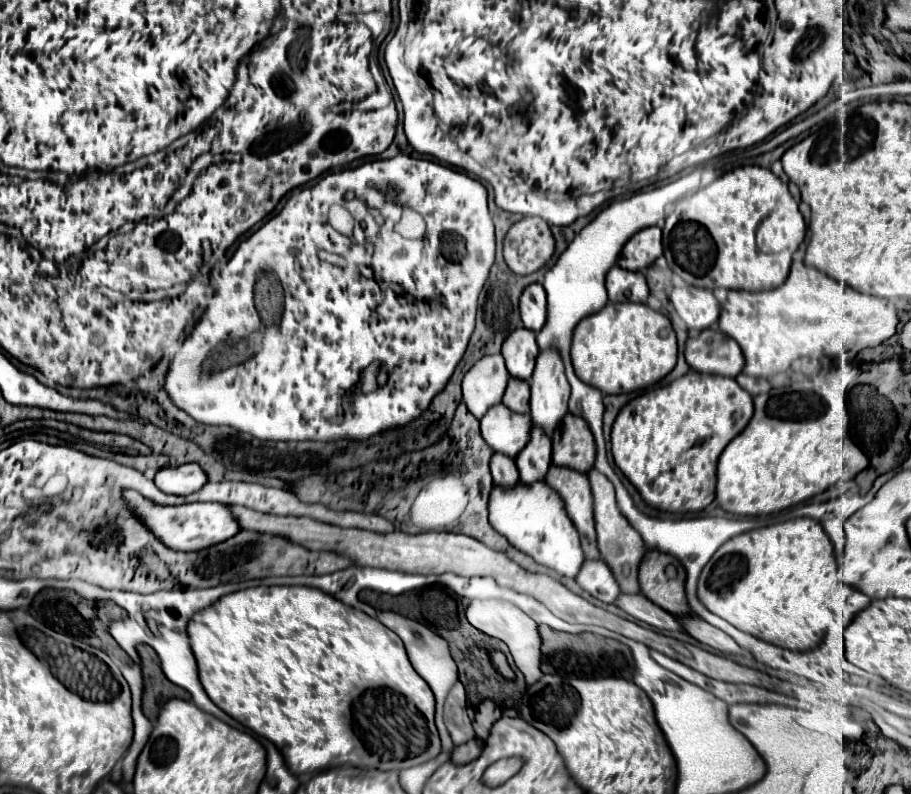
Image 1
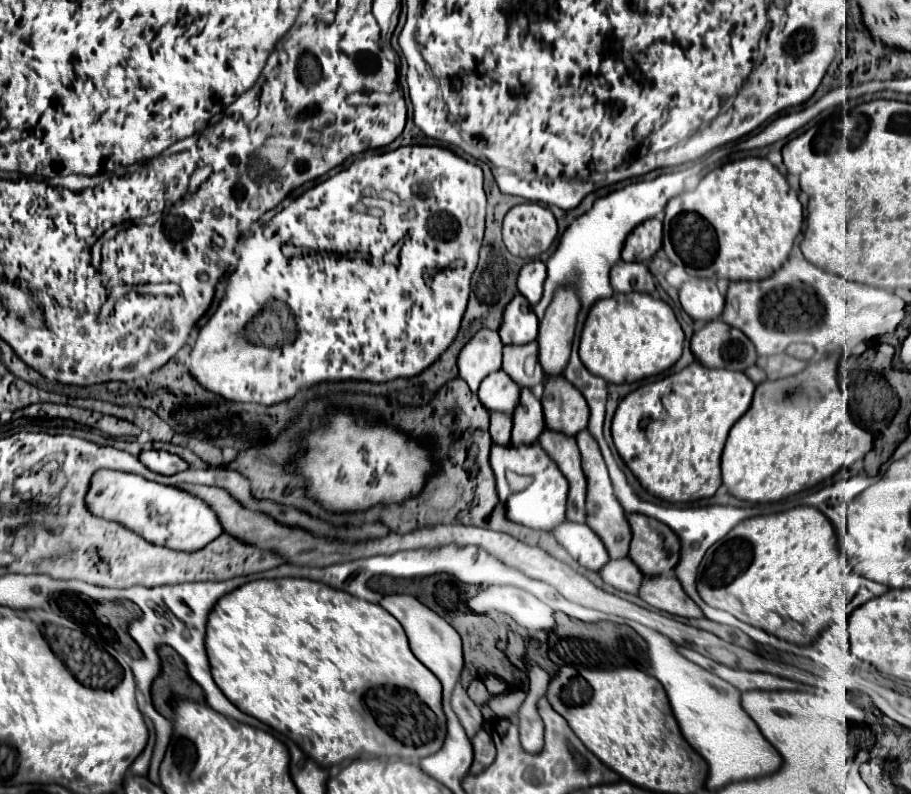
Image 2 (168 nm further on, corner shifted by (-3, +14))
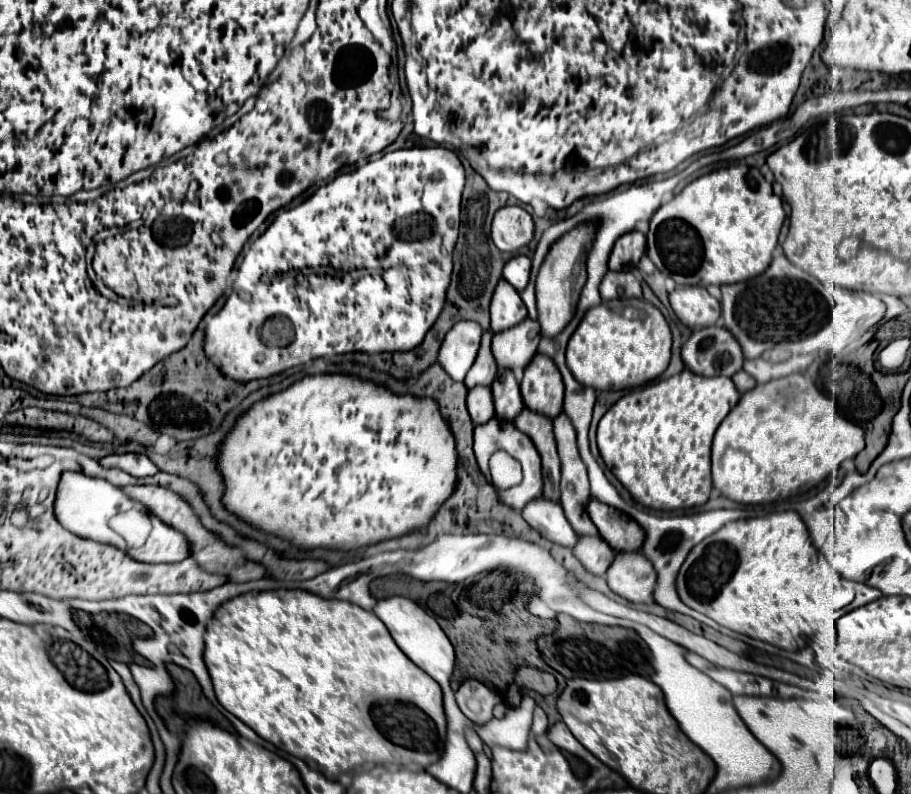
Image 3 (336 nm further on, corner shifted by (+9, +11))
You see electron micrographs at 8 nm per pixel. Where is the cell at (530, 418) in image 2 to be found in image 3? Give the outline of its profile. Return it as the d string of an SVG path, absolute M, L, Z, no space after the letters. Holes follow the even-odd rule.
M497 369L497 381L493 381L491 391L495 401L495 413L503 421L513 421L525 407L521 399L519 383L515 375L509 373L509 369Z

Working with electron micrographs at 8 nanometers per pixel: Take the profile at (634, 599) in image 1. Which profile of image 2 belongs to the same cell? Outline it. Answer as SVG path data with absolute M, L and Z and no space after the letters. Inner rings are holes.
M629 558L611 560L601 570L601 578L605 584L609 584L617 590L623 590L627 594L635 594L635 596L639 596L641 582L643 582L643 574L637 570L637 566Z

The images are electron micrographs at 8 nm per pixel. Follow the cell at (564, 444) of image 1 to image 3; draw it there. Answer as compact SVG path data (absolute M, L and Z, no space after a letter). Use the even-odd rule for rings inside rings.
M537 355L525 367L521 381L523 403L551 419L563 411L563 379L555 363L547 355Z

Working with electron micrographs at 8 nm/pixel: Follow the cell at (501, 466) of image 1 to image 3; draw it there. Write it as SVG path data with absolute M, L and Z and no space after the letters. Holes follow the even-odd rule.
M481 385L477 389L467 389L467 411L475 425L487 423L495 415L491 389L485 389Z

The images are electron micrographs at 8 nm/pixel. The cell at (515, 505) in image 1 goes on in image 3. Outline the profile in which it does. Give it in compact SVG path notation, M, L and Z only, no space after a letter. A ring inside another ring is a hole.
M497 415L493 417L493 421L487 421L485 425L477 425L475 427L475 457L477 463L481 467L481 471L487 475L487 459L495 453L495 451L507 451L509 455L513 455L521 467L523 467L523 481L511 489L505 489L499 493L501 501L507 503L513 509L523 509L531 499L539 497L543 493L543 481L541 481L541 457L533 445L533 441L529 441L529 437L525 437L525 433L521 433L515 425L501 425L501 421L497 421Z

